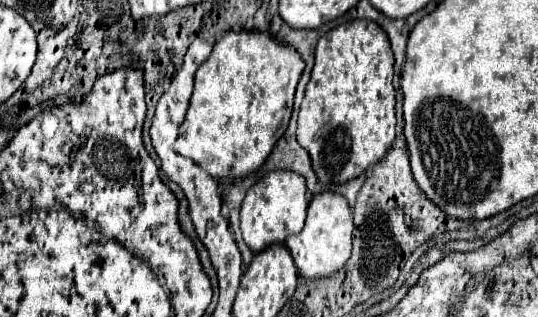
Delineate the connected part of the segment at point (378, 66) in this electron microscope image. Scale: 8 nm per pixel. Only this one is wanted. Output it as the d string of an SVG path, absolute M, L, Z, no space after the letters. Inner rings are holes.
M352 20L342 24L318 40L316 62L312 68L312 78L302 100L298 114L296 140L308 150L312 158L312 168L320 184L344 184L358 178L362 172L372 168L384 154L392 148L396 134L394 118L394 84L392 84L394 54L390 50L388 36L372 20Z

